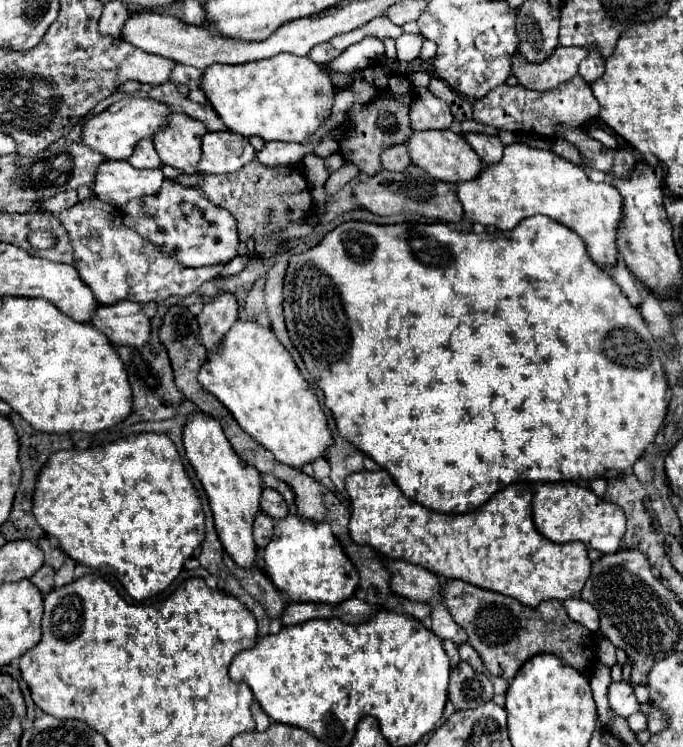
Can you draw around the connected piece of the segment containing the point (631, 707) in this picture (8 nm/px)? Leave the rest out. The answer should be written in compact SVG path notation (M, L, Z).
M612 682L610 690L608 690L608 700L610 700L612 710L622 718L628 718L630 714L638 712L638 708L640 708L634 688L626 682Z

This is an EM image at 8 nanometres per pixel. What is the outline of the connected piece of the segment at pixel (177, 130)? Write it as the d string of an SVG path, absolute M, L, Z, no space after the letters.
M172 114L170 126L154 136L156 152L162 164L174 166L182 174L200 174L196 164L200 162L202 136L207 133L200 120L186 114Z

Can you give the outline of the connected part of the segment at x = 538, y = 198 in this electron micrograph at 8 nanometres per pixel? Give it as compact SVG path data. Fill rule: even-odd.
M526 144L506 146L504 158L498 164L486 166L476 180L458 182L456 194L464 206L464 216L472 222L512 230L520 220L544 214L580 234L596 264L610 266L618 262L620 252L616 240L622 222L620 192L608 182L590 182L584 168L550 150L536 150Z

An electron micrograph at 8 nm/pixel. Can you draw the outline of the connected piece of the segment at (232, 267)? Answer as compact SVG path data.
M238 256L238 258L234 258L234 260L224 268L219 277L228 277L232 276L232 274L238 274L238 272L246 266L246 262L248 262L248 258L240 258L240 256Z

